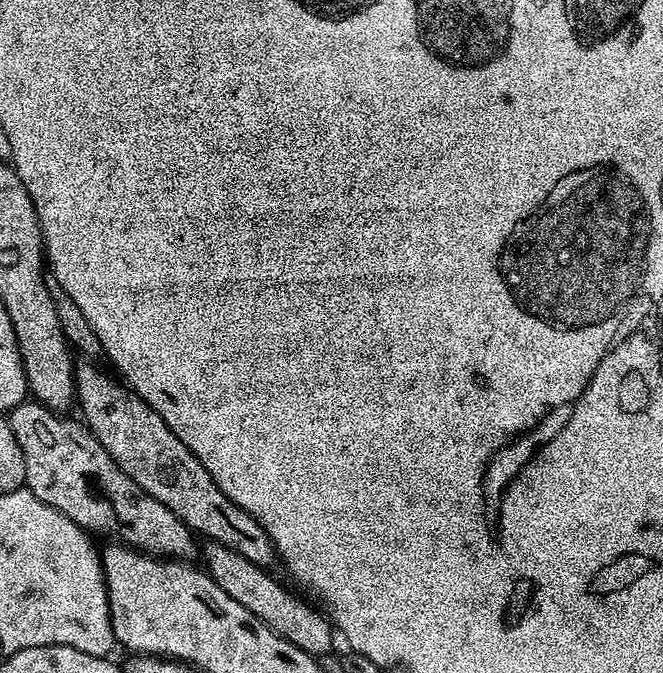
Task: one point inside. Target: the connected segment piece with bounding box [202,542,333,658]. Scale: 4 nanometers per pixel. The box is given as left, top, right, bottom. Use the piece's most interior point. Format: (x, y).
(251, 586)

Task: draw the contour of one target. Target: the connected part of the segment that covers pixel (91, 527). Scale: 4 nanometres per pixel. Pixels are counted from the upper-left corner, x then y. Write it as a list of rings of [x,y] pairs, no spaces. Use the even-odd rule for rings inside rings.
[[[39,402],[20,404],[7,413],[7,418],[8,424],[14,430],[14,438],[18,438],[18,446],[22,446],[22,454],[26,462],[24,483],[34,494],[34,498],[46,502],[46,506],[54,506],[54,510],[66,514],[66,518],[73,520],[85,532],[95,534],[97,537],[98,535],[108,536],[104,538],[127,544],[137,552],[185,562],[191,561],[195,552],[197,555],[197,537],[192,529],[186,526],[186,522],[182,522],[182,518],[178,518],[174,510],[162,506],[158,498],[150,498],[150,494],[146,494],[146,490],[142,490],[142,486],[138,486],[134,478],[127,476],[118,466],[118,462],[114,462],[114,458],[106,454],[98,438],[79,419],[67,420],[64,414],[46,408]]]

